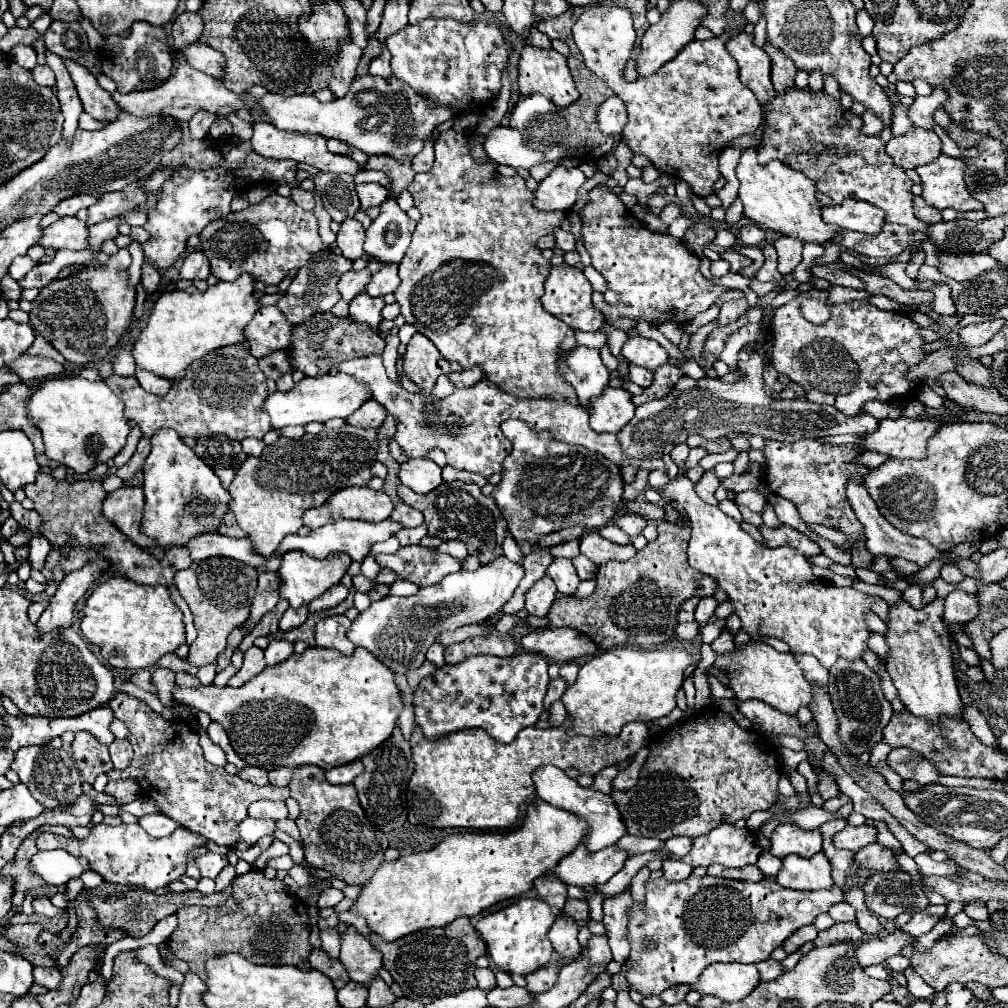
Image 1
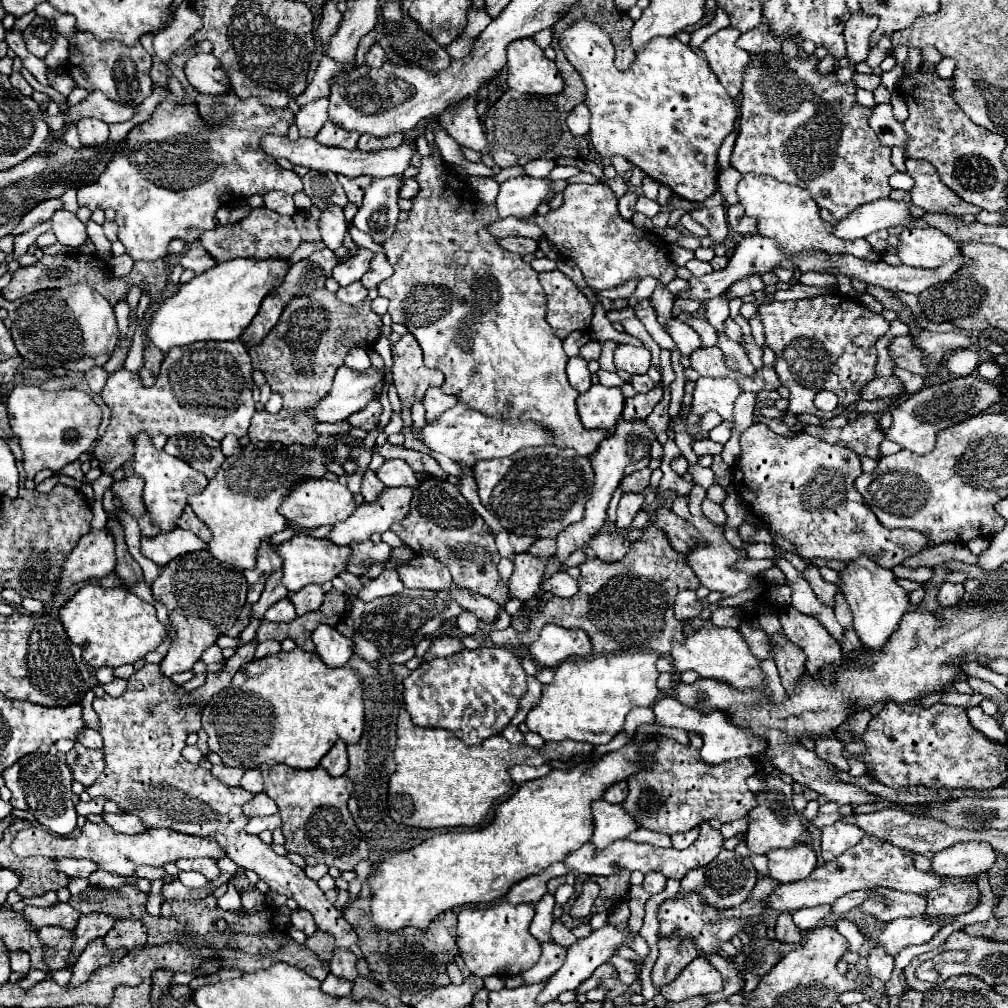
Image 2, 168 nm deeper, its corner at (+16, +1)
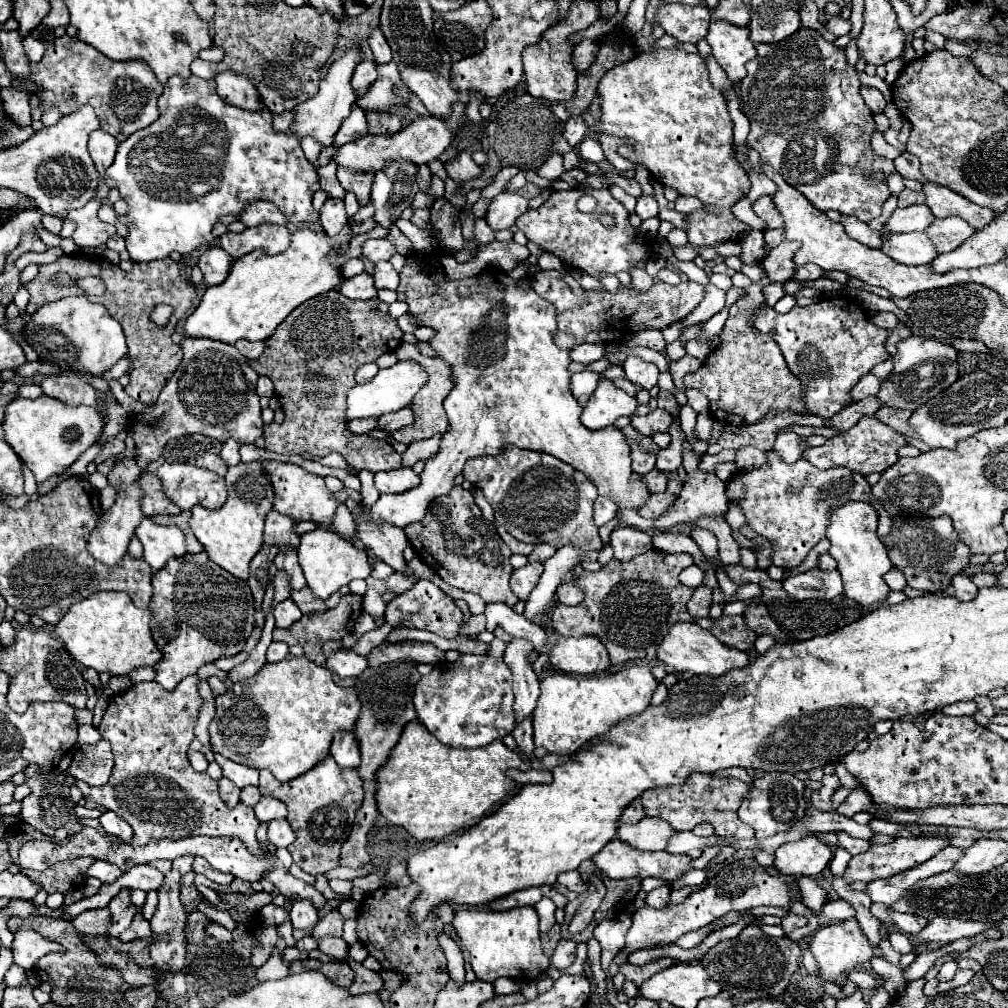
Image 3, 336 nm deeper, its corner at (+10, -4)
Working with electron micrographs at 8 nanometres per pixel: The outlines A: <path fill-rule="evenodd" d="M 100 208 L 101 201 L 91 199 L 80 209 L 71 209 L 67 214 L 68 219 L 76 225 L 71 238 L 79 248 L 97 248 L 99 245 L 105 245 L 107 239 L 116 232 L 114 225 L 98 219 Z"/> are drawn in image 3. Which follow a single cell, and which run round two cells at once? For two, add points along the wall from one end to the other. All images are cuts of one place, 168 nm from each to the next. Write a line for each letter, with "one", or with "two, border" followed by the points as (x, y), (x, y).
A: one

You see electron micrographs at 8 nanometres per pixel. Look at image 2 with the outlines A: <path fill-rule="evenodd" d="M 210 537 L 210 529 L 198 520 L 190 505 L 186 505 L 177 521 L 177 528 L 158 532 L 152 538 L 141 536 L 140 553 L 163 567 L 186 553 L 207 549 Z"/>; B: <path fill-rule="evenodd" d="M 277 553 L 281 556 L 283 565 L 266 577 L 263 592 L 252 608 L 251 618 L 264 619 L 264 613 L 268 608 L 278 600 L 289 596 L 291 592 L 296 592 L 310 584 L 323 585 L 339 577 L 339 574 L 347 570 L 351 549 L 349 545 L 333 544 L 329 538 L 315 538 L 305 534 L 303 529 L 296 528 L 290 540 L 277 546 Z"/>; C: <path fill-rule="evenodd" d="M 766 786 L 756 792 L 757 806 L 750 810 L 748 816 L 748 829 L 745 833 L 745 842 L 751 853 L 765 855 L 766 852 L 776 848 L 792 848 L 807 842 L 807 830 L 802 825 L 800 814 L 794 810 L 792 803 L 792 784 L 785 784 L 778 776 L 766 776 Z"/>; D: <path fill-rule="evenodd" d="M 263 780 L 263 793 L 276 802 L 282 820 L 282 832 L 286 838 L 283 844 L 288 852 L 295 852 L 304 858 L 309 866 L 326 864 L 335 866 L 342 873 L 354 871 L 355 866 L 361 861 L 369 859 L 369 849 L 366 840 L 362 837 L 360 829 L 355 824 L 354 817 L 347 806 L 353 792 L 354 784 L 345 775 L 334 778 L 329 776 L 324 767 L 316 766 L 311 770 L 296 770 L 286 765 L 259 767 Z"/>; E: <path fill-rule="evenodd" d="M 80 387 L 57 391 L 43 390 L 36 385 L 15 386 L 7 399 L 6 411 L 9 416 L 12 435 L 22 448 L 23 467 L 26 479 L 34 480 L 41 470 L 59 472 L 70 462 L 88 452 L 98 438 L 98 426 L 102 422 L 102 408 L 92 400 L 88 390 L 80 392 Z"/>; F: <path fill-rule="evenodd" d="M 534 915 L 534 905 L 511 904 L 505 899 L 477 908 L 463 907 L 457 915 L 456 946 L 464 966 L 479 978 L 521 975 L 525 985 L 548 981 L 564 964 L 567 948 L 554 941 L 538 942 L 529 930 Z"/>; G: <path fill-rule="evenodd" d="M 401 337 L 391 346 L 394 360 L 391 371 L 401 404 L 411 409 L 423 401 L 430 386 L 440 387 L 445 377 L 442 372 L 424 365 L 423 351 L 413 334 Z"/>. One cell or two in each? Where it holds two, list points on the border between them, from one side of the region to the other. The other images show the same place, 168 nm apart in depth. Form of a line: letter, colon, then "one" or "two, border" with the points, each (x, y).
A: two, border (177, 527), (189, 529), (206, 542)
B: two, border (281, 567), (282, 576), (280, 582), (289, 592)
C: one
D: one
E: one
F: two, border (541, 943), (537, 962), (520, 974)
G: one

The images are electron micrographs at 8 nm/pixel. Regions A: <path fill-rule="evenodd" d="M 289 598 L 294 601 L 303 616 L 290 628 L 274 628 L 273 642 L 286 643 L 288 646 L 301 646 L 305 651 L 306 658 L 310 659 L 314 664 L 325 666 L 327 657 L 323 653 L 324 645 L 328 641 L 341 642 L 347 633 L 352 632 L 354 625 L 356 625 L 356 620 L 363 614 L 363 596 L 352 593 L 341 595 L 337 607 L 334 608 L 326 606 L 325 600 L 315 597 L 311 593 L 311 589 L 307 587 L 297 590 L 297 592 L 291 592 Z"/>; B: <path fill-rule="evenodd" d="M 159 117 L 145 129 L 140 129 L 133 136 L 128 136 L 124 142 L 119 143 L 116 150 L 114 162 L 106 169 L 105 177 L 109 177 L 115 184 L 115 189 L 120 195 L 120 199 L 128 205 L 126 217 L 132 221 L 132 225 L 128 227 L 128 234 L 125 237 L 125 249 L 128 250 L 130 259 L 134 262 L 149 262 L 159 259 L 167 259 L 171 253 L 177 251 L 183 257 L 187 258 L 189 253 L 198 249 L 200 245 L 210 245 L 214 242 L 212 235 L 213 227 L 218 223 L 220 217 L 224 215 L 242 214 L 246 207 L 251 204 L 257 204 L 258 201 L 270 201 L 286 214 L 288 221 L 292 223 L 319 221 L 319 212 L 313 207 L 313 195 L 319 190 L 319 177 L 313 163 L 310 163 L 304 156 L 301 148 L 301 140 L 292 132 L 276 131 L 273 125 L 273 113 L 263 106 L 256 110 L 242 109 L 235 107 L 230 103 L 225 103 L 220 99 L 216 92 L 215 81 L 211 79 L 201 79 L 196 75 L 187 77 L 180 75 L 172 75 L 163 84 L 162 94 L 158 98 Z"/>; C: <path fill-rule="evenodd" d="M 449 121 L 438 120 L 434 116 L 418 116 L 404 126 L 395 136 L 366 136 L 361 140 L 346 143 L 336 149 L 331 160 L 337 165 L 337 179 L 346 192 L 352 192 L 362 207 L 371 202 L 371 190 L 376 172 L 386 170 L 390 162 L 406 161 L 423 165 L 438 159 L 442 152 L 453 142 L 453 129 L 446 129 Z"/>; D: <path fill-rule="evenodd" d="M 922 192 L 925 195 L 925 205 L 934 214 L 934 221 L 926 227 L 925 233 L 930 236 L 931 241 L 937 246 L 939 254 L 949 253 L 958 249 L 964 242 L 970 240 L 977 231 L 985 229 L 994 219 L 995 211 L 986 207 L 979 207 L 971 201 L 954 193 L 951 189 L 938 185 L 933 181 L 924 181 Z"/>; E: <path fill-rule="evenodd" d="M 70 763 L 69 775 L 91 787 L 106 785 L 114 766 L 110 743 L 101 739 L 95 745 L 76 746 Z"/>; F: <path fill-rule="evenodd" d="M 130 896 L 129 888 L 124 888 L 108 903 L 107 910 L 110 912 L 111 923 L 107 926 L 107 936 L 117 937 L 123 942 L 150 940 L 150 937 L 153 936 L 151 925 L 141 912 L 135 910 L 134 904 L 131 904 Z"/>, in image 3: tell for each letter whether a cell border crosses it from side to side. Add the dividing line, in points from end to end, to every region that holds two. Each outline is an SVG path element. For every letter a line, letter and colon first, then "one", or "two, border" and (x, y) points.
A: two, border (329, 608), (324, 612), (303, 615)
B: one
C: two, border (337, 168), (342, 167), (350, 171), (374, 174)
D: two, border (935, 218), (954, 214), (979, 229)
E: one
F: two, border (136, 911), (129, 925), (119, 937)

